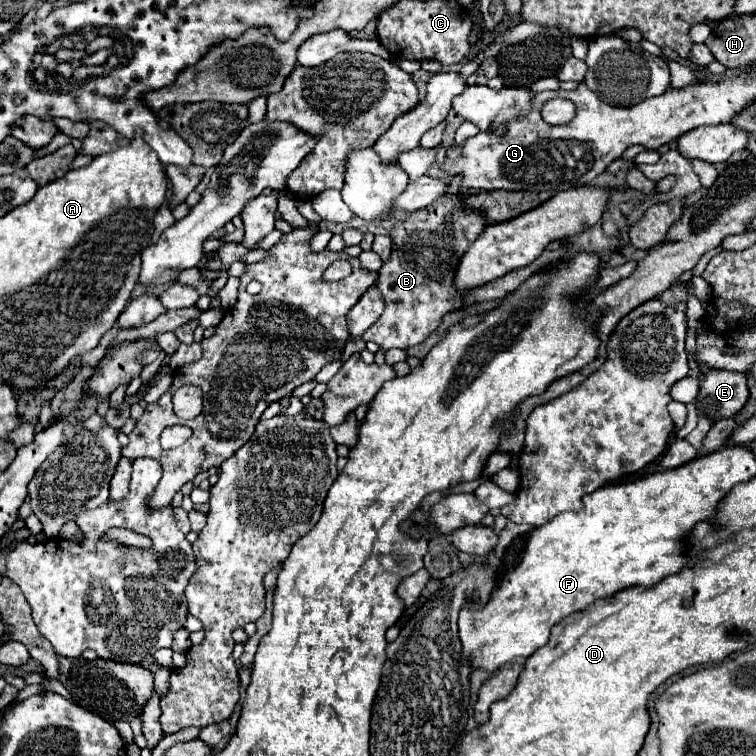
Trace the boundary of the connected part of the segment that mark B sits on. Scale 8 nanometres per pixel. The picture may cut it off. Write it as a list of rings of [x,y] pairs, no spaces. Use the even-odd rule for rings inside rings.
[[[442,196],[430,208],[414,212],[406,222],[392,230],[392,256],[378,272],[378,288],[386,300],[382,316],[360,338],[374,340],[380,348],[410,348],[426,340],[442,316],[462,304],[462,292],[452,288],[452,276],[464,250],[486,228],[482,214],[462,212],[462,202]]]

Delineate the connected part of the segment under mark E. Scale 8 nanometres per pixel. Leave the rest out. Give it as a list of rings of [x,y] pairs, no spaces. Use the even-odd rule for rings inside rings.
[[[710,370],[700,382],[696,408],[708,416],[710,422],[738,414],[750,398],[748,378],[744,372]]]

